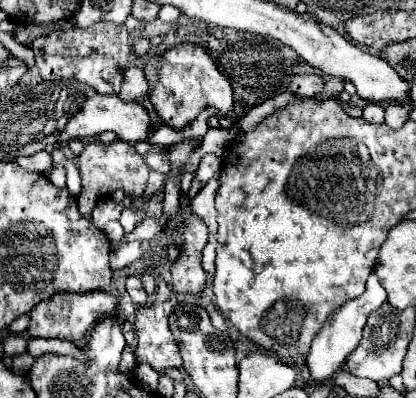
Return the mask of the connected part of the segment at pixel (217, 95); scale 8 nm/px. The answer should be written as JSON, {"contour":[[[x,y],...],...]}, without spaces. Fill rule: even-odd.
{"contour":[[[180,44],[180,46],[170,48],[166,54],[162,54],[162,62],[158,68],[158,80],[150,90],[150,102],[154,110],[158,112],[164,124],[176,130],[182,130],[186,124],[190,124],[200,114],[200,110],[204,110],[204,106],[216,106],[220,114],[232,112],[234,100],[232,100],[230,82],[224,74],[216,70],[208,52],[204,54],[202,52],[204,48],[192,46],[192,44]],[[202,60],[204,62],[208,60],[208,62],[204,64]]]}

